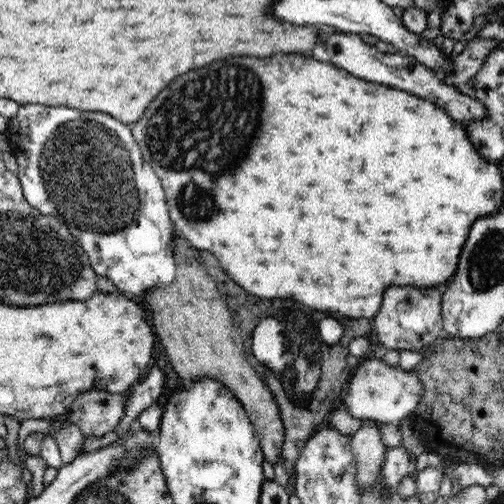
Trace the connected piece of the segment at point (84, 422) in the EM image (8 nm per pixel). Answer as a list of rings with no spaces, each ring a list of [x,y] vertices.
[[[98,390],[86,392],[82,396],[75,398],[66,412],[67,420],[75,424],[80,432],[86,437],[93,434],[93,436],[104,436],[108,432],[112,432],[117,424],[120,424],[120,418],[126,412],[126,397],[124,394],[112,394]]]

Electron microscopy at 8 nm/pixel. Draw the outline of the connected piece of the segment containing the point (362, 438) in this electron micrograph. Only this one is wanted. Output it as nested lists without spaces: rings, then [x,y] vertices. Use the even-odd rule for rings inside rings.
[[[366,421],[351,435],[349,445],[356,463],[355,479],[359,488],[374,488],[380,480],[380,470],[386,456],[386,446],[379,431],[380,423]]]

